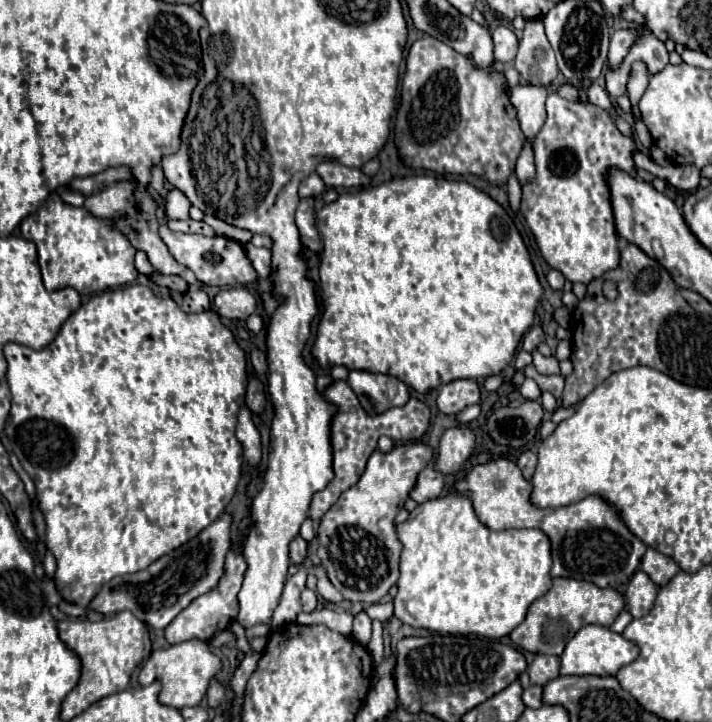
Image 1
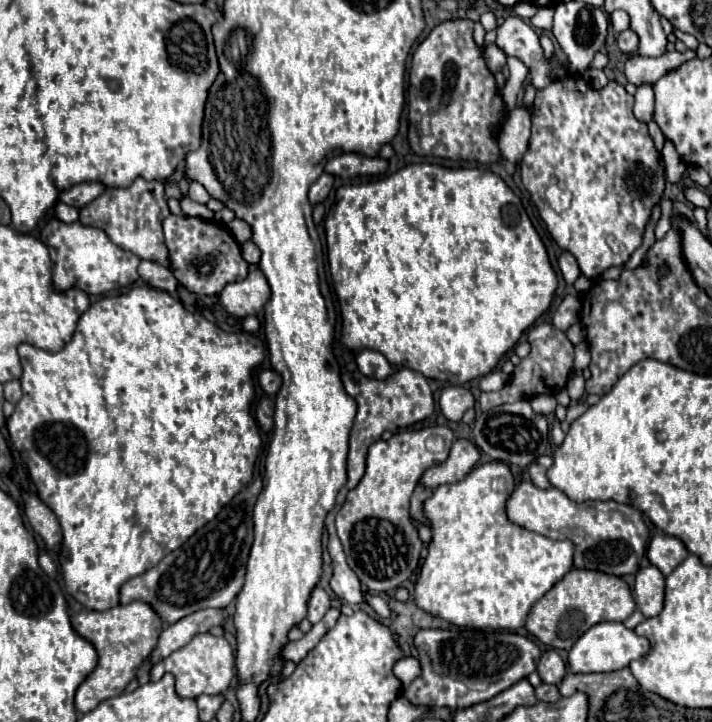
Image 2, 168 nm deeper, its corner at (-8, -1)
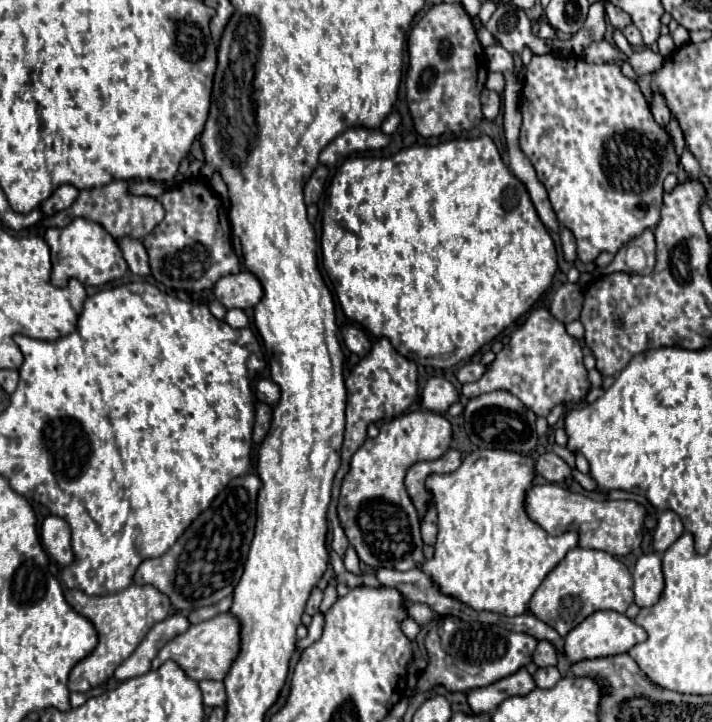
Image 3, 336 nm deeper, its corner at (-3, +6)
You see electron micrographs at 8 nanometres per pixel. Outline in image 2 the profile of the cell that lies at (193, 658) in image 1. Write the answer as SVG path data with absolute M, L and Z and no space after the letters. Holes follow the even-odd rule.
M197 634L187 646L175 650L163 660L165 670L175 676L175 692L179 698L197 698L199 694L221 694L229 688L235 676L235 656L225 638Z

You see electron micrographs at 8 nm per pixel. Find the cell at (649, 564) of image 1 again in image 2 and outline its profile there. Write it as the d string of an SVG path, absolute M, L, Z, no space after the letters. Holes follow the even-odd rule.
M657 534L647 548L649 562L653 566L657 566L665 576L669 576L687 556L689 556L689 552L681 540L663 536L663 534Z

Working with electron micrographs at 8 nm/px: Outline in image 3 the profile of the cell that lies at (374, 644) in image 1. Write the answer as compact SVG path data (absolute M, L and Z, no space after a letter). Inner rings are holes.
M348 547L348 549L346 549L344 565L346 565L348 571L352 571L352 573L360 573L360 561L358 561L358 555L356 555L354 547Z

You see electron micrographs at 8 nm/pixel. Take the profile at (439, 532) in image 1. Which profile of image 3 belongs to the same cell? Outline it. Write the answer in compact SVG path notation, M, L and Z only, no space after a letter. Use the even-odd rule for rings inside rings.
M474 449L468 453L454 473L428 475L426 487L434 495L438 511L438 541L434 559L422 563L422 571L440 587L442 593L460 599L476 611L492 611L498 615L522 615L542 579L564 559L564 555L578 545L578 533L568 531L548 543L548 533L534 523L526 513L526 493L530 491L536 467L534 459L514 451Z

